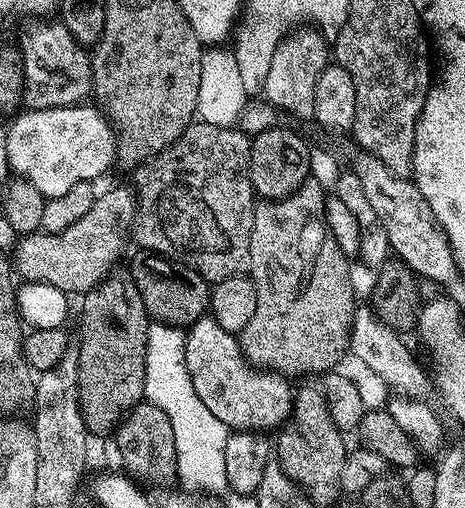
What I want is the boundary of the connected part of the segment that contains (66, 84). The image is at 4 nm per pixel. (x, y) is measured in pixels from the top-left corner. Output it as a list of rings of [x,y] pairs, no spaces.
[[[37,22],[33,29],[19,41],[25,67],[24,101],[29,108],[70,108],[72,104],[82,103],[93,90],[93,65],[91,56],[80,42],[60,22]]]

